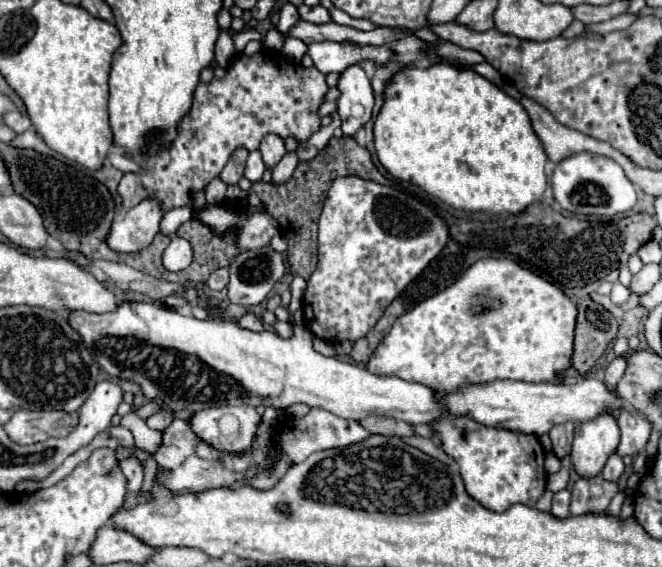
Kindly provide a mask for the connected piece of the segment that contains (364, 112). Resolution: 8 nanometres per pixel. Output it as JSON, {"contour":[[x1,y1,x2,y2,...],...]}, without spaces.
{"contour":[[349,65,345,73,339,73,337,89,341,91,337,99,337,111,343,121,341,129,345,135,353,135,371,119,375,105,371,83,359,65]]}

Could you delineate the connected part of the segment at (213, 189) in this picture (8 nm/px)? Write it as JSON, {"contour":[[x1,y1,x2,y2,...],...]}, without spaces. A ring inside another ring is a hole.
{"contour":[[215,177,209,185,207,185,207,189,205,189,205,193,207,193,207,203,219,203,219,201,223,201,225,199,225,189,227,189,227,185,219,179,219,177]]}

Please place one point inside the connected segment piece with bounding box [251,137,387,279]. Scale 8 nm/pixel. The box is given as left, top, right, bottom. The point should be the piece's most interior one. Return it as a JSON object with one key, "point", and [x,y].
{"point":[297,204]}

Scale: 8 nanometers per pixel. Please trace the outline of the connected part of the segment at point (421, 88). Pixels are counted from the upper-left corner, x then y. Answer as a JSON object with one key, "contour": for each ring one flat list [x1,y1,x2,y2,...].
{"contour":[[439,61,427,69,411,67,399,71,387,81,383,99,383,107,373,123,375,151,393,177,411,181,443,203,465,211,519,213,543,197,547,155,531,127,529,115,519,101,467,65]]}

